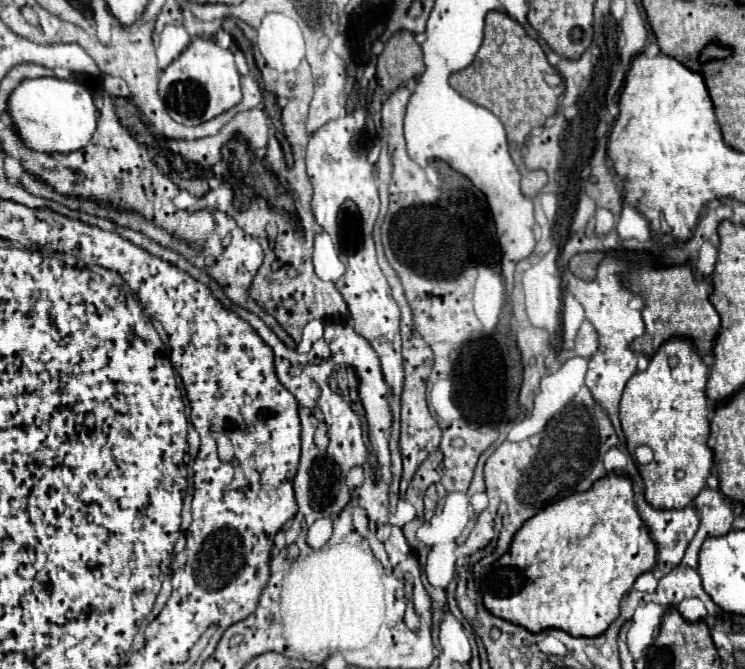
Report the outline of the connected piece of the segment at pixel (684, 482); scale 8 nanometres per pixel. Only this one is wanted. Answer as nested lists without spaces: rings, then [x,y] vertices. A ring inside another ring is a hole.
[[[671,337],[659,351],[651,357],[649,367],[645,371],[635,373],[623,391],[621,397],[621,427],[627,439],[629,453],[635,451],[637,445],[649,445],[655,453],[655,459],[649,465],[639,465],[639,473],[645,483],[645,499],[655,509],[683,509],[693,503],[699,491],[705,489],[707,477],[711,475],[713,467],[713,451],[707,445],[709,439],[709,409],[707,409],[707,395],[705,383],[709,377],[709,367],[703,363],[691,339],[685,337]],[[677,357],[677,363],[671,365],[669,359]]]

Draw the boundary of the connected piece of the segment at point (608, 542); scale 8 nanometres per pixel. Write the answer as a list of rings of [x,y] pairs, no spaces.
[[[609,473],[599,479],[599,483],[593,483],[589,491],[573,493],[571,497],[549,505],[523,523],[507,553],[501,555],[483,577],[481,595],[485,609],[495,617],[525,627],[531,633],[561,629],[573,637],[603,635],[603,631],[617,619],[619,603],[635,579],[655,567],[657,549],[645,525],[641,525],[643,521],[635,507],[631,479],[615,473]]]

